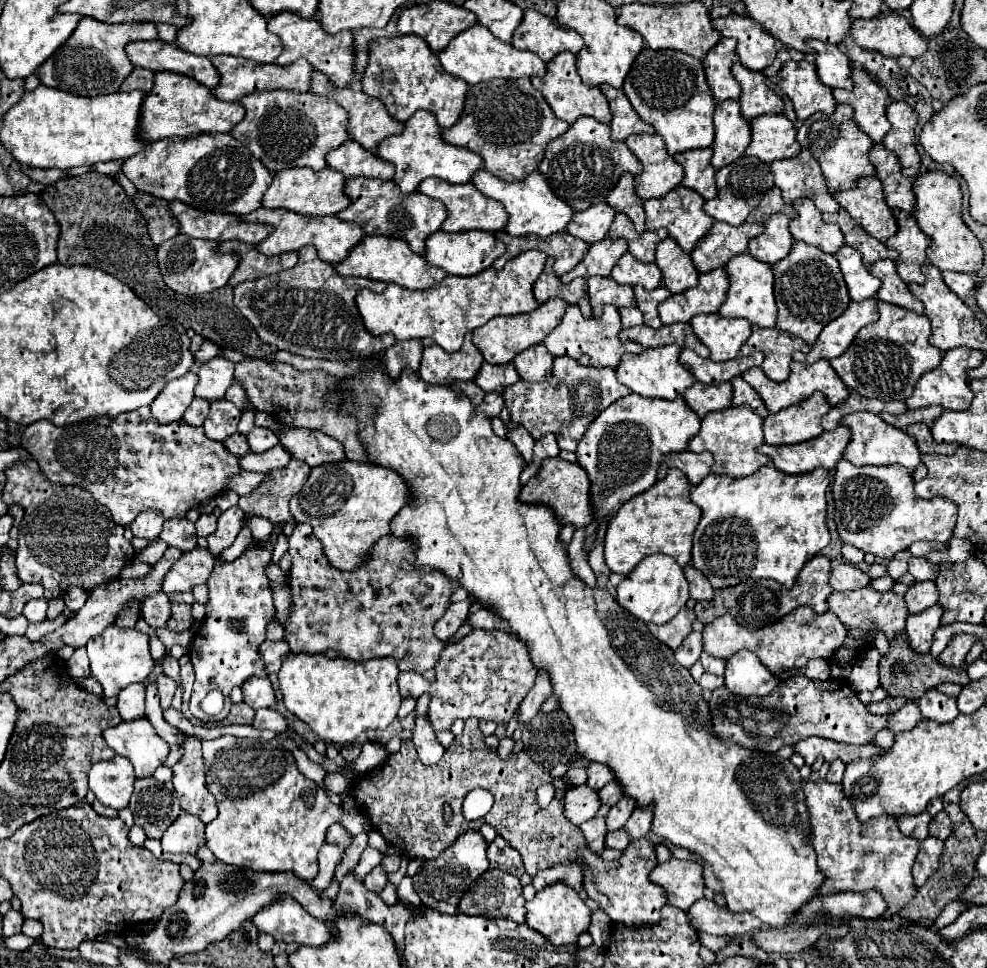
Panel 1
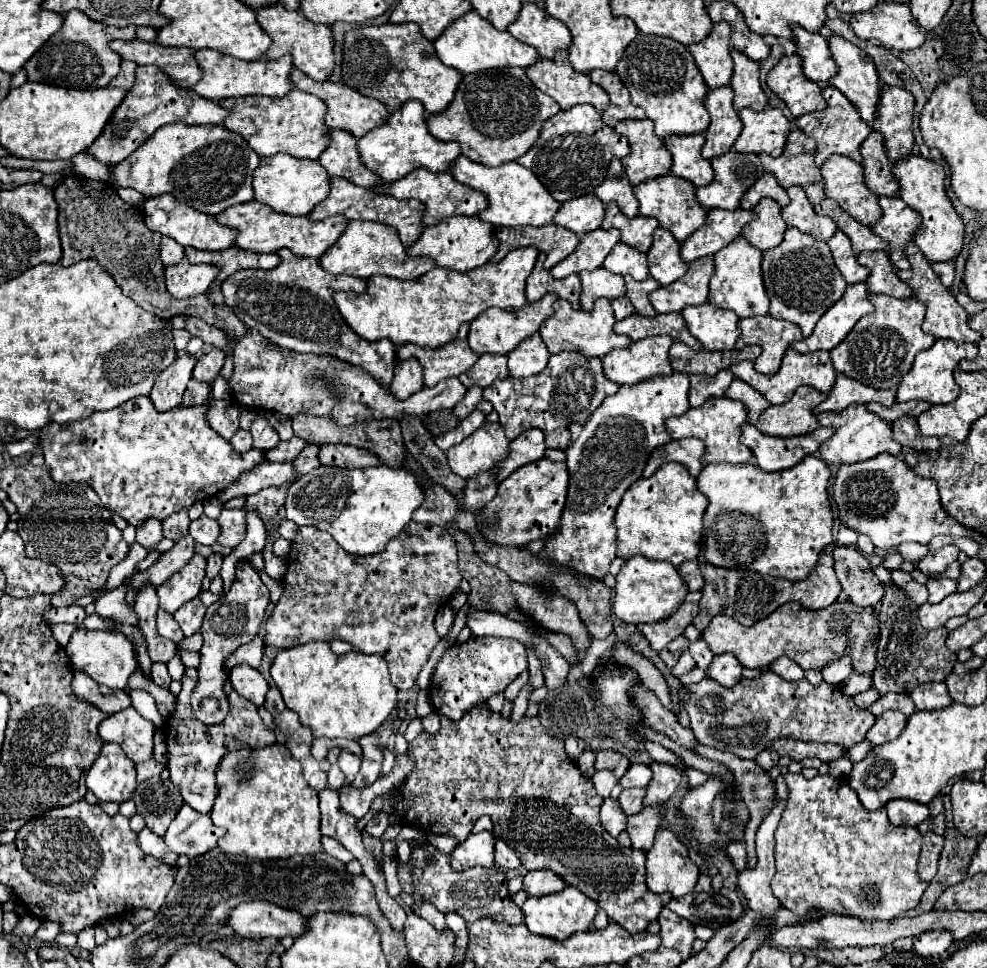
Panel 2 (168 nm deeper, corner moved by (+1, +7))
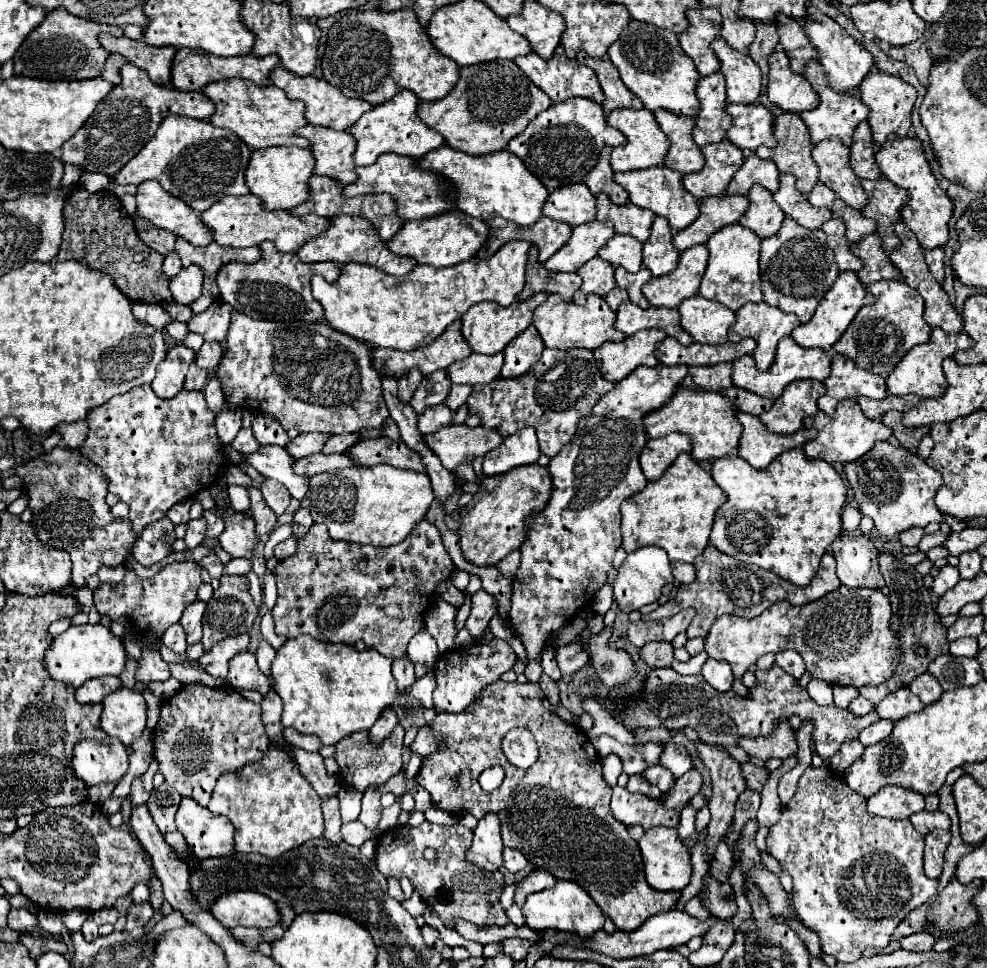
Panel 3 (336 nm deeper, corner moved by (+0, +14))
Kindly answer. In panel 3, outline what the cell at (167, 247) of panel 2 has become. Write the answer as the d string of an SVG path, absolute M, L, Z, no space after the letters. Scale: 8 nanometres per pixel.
M169 252L169 256L165 256L165 262L163 262L163 272L167 274L167 278L173 278L179 270L181 270L179 254L177 252Z

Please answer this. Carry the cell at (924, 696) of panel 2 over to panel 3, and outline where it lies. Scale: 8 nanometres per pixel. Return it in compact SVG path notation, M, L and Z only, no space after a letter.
M925 672L921 676L917 676L911 684L909 690L923 702L923 704L933 704L943 696L943 688L941 684L935 680L935 676L931 676L931 672Z

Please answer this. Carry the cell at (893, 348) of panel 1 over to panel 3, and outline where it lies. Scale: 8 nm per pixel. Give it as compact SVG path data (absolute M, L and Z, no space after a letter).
M879 280L867 286L867 290L875 296L875 302L857 312L841 340L833 346L833 352L853 360L863 370L887 378L913 346L929 342L931 328L923 320L923 298L909 284L901 280Z

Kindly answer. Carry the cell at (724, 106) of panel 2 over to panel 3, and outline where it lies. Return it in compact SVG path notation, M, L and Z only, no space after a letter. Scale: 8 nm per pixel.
M721 72L709 74L699 80L697 84L697 98L701 104L701 112L697 114L693 140L699 148L721 142L731 128L733 120L725 112L727 98L725 98L725 80Z

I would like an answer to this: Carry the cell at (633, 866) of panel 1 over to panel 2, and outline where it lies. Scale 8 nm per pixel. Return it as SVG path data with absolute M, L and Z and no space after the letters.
M480 703L460 721L454 721L452 727L442 727L436 735L420 733L408 745L408 751L416 757L416 769L396 791L394 807L400 825L412 825L424 833L428 829L438 835L454 835L462 843L472 831L476 815L488 815L494 823L494 837L510 843L528 871L552 869L566 885L574 885L604 907L606 915L628 933L644 931L672 899L646 889L646 855L642 851L622 847L616 839L610 841L608 831L598 829L598 813L604 799L596 793L592 779L582 775L578 765L566 755L564 741L548 735L538 715L522 717L516 723L512 717L502 717L502 713L494 713L486 703Z

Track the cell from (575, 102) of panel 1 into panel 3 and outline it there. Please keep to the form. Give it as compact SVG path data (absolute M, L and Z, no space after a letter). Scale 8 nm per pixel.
M559 44L553 58L551 60L545 60L541 56L537 56L535 52L527 54L527 56L519 56L515 58L515 64L529 76L529 80L533 84L537 84L543 92L547 92L547 96L553 100L553 102L563 102L563 100L569 100L569 98L575 98L575 96L581 96L581 98L589 98L589 100L595 100L597 104L603 104L603 90L599 88L599 80L595 76L595 72L591 72L591 68L579 64L577 60L569 60L563 52L563 46Z

